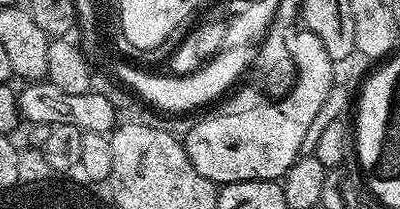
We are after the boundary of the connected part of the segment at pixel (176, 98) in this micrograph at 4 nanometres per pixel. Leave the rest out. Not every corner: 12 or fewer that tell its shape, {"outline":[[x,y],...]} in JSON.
{"outline":[[252,46],[220,50],[190,75],[117,75],[161,111],[217,99],[255,59]]}

